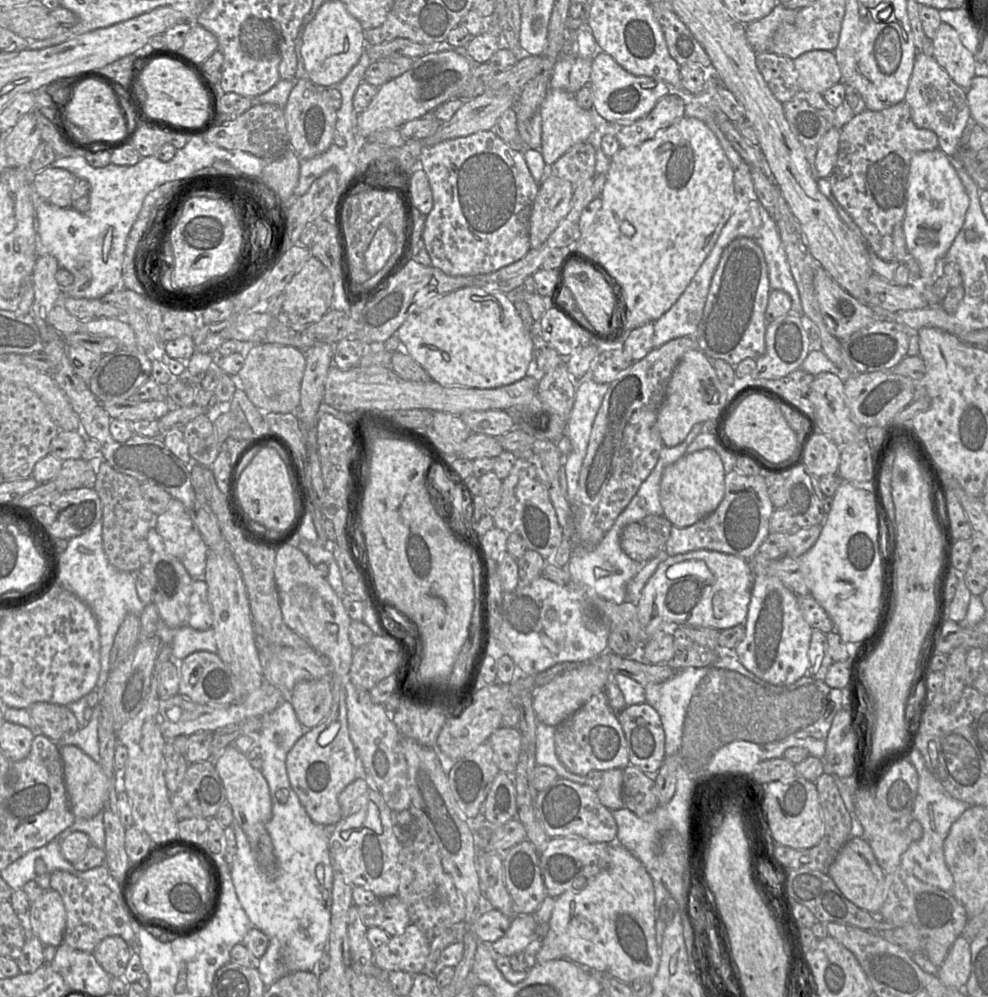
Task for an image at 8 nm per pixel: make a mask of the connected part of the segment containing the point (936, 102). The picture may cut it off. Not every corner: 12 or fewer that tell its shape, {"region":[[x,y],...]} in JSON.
{"region":[[918,52],[905,94],[950,158],[971,114],[966,90]]}

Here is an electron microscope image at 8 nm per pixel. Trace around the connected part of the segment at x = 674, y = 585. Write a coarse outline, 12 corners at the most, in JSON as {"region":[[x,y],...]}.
{"region":[[669,556],[636,605],[642,636],[744,624],[748,561]]}

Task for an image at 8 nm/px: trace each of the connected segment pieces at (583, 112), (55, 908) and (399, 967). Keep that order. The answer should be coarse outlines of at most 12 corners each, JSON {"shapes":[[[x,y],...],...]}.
{"shapes":[[[550,89],[541,102],[540,152],[552,165],[596,128],[593,110]],[[48,889],[31,902],[27,923],[44,946],[60,946],[66,910]],[[414,924],[373,950],[383,971],[416,975],[430,940]]]}

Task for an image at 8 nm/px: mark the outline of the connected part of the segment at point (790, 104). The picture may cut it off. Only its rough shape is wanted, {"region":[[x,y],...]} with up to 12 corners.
{"region":[[799,90],[783,103],[818,180],[816,153],[835,127],[822,94]]}

